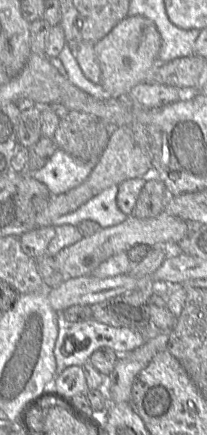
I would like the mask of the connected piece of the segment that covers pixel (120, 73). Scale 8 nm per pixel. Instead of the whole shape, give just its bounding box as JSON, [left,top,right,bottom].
[94,16,161,99]

